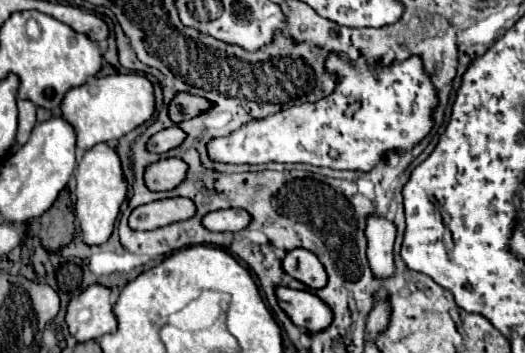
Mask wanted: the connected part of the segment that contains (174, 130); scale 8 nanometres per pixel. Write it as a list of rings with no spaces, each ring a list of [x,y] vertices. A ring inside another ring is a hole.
[[[171,126],[171,128],[165,128],[157,134],[153,134],[147,142],[147,150],[153,152],[153,154],[165,154],[169,152],[171,148],[179,146],[181,142],[185,140],[185,134],[179,126]]]

